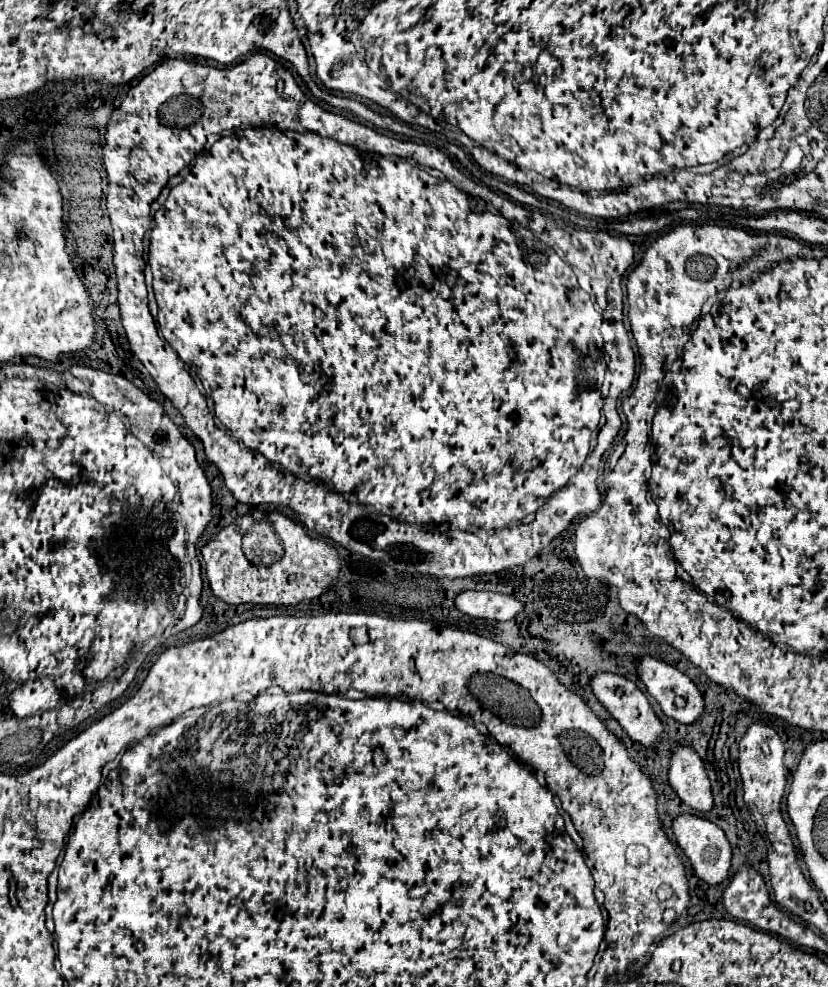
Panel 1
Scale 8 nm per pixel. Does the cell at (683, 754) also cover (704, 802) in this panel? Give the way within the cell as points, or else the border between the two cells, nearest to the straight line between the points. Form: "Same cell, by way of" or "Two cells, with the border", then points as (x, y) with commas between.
Same cell, by way of (699, 776)

